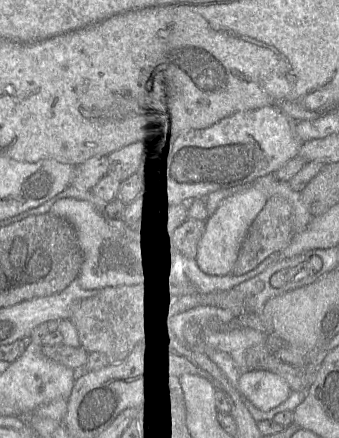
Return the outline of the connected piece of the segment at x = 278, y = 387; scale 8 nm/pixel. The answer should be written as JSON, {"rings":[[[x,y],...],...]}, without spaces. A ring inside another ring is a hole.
{"rings":[[[269,370],[242,373],[238,391],[261,411],[270,411],[288,399],[292,390],[288,382]]]}

